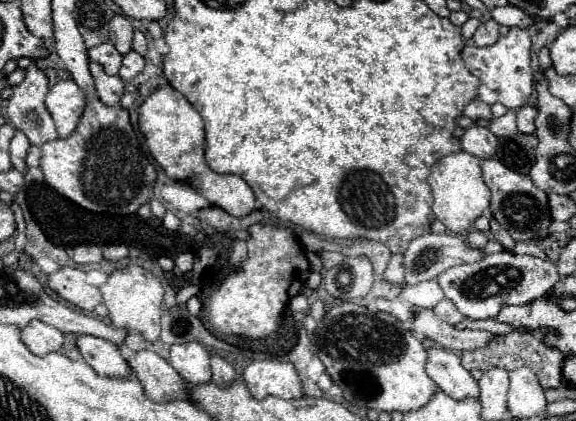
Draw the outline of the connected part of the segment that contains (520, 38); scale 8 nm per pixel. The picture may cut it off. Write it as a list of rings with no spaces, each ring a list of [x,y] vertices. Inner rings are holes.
[[[510,28],[506,36],[500,36],[500,40],[486,48],[476,48],[472,44],[466,44],[462,50],[462,58],[466,68],[480,78],[478,98],[486,104],[504,104],[510,110],[516,110],[524,104],[528,104],[532,94],[532,68],[530,68],[530,34],[526,28]]]

